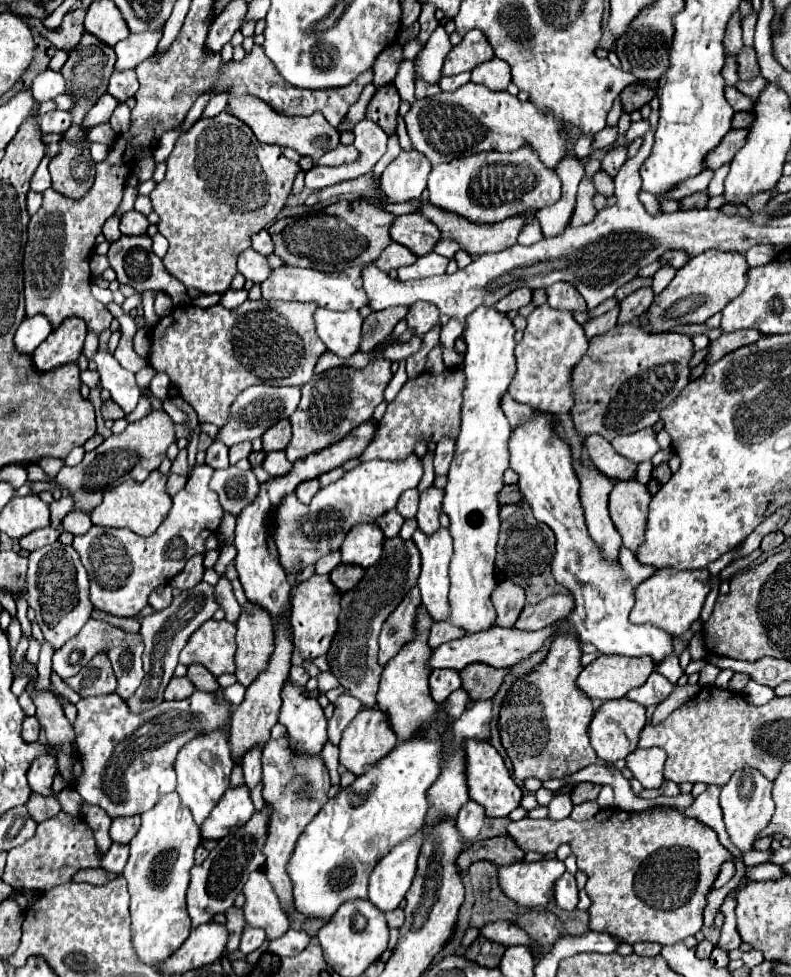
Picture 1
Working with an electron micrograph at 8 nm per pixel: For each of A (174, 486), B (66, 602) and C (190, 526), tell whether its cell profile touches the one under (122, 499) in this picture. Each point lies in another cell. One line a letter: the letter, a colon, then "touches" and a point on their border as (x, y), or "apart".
A: touches (165, 488)
B: apart
C: touches (136, 532)

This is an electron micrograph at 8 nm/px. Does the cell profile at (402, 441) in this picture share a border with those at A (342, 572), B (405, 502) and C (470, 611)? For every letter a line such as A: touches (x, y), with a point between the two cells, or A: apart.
A: apart
B: apart
C: touches (462, 401)

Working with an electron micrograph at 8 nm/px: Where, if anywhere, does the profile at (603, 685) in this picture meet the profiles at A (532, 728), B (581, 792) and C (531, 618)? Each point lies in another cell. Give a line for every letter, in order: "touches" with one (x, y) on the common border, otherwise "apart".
A: touches (582, 690)
B: apart
C: apart

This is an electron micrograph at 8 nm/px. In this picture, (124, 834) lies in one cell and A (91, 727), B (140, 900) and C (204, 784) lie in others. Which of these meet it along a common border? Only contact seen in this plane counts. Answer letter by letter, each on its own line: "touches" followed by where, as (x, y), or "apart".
A: touches (126, 816)
B: touches (137, 831)
C: apart

